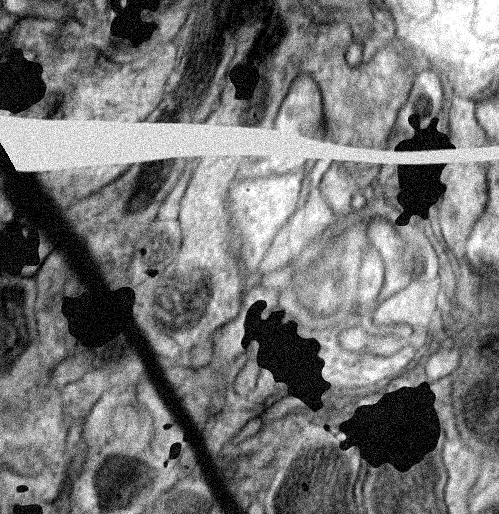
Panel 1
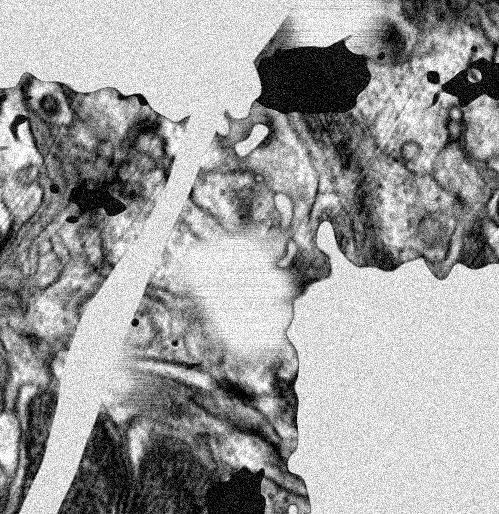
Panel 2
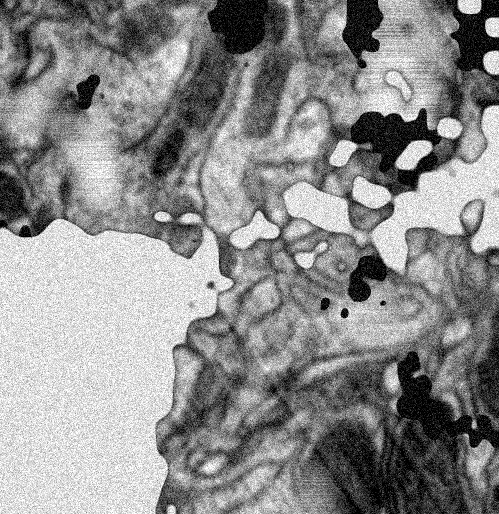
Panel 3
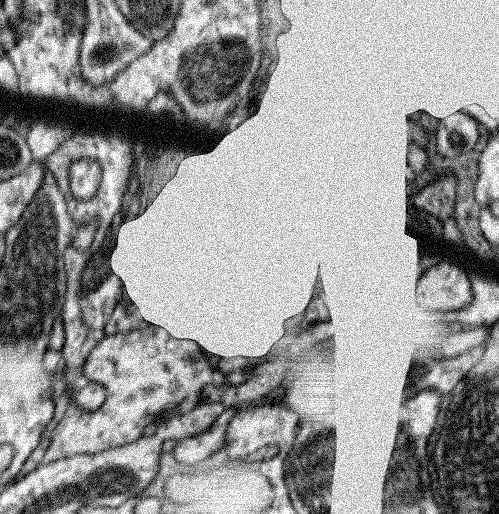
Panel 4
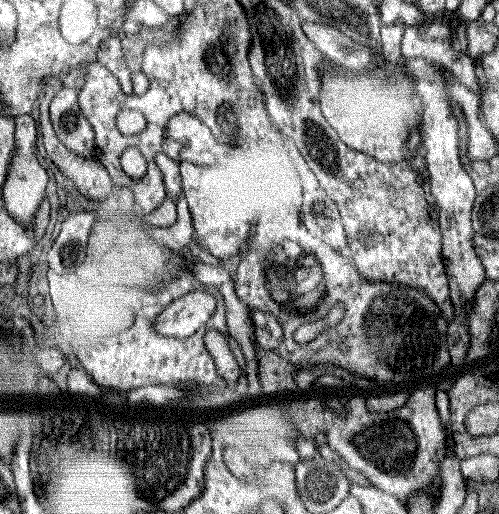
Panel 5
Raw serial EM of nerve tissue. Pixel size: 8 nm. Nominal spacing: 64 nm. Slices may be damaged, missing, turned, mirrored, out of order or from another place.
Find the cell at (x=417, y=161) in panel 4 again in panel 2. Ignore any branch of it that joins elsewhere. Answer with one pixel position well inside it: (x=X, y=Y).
(x=83, y=136)

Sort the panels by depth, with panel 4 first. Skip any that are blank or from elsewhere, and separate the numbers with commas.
4, 2, 3, 1, 5

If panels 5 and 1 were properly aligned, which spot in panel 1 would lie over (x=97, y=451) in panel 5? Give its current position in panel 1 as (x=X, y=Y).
(x=374, y=504)

